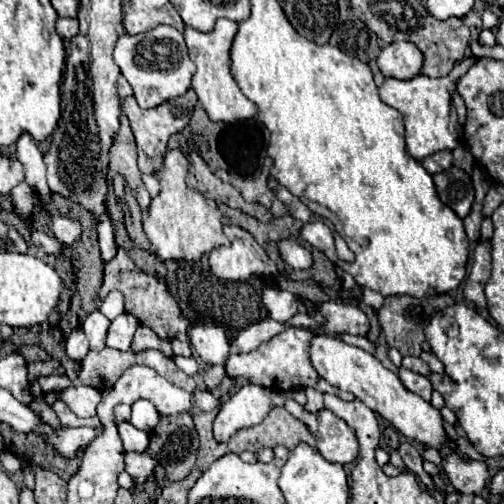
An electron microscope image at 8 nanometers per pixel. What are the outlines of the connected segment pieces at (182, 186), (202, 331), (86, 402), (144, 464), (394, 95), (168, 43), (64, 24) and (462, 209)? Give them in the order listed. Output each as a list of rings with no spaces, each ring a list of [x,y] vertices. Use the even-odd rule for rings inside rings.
[[[171,150],[165,156],[161,170],[161,194],[153,198],[151,208],[143,214],[143,228],[151,240],[151,250],[159,260],[199,260],[217,246],[229,246],[223,234],[223,216],[215,202],[207,200],[185,184],[189,162],[181,150]]]
[[[195,324],[189,332],[189,340],[197,356],[205,364],[225,364],[229,358],[229,340],[225,330],[215,324]]]
[[[71,386],[59,394],[59,398],[81,418],[95,414],[97,404],[101,402],[101,392],[91,386]]]
[[[131,452],[125,458],[125,470],[137,484],[143,484],[153,474],[153,468],[155,468],[153,458],[143,458],[137,452]]]
[[[477,56],[463,58],[459,64],[455,64],[451,74],[443,76],[443,78],[429,78],[425,74],[419,74],[419,76],[415,76],[411,80],[387,78],[385,84],[379,88],[381,100],[385,104],[389,104],[391,108],[401,112],[401,116],[405,120],[407,152],[415,160],[423,160],[425,156],[441,152],[441,150],[455,150],[461,144],[463,128],[457,122],[457,112],[455,112],[455,106],[453,106],[453,92],[455,92],[457,80],[475,62],[477,62]]]
[[[159,24],[143,34],[123,34],[117,40],[113,58],[121,68],[121,74],[129,80],[135,90],[137,104],[141,108],[155,108],[165,100],[183,96],[191,88],[191,78],[195,74],[195,64],[189,58],[183,32],[173,26]]]
[[[57,18],[57,32],[61,38],[71,38],[79,32],[77,28],[77,18]]]
[[[451,166],[445,172],[433,174],[433,182],[435,182],[437,194],[443,200],[443,204],[455,210],[459,218],[465,218],[475,198],[475,190],[473,190],[469,176],[461,168]]]

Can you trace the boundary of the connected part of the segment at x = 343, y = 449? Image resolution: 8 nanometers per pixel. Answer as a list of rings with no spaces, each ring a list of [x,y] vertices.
[[[331,410],[305,414],[303,422],[315,436],[317,448],[327,460],[351,464],[357,458],[359,442],[355,438],[355,432],[347,426],[345,420],[335,416]]]

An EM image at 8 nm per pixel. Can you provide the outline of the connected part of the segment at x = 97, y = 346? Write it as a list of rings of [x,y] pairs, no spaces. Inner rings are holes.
[[[97,310],[97,312],[91,312],[85,322],[81,324],[87,340],[89,340],[89,346],[93,350],[101,350],[105,346],[105,336],[107,336],[107,328],[109,328],[109,320]]]

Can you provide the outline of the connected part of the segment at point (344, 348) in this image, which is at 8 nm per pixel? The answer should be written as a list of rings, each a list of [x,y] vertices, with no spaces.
[[[319,334],[311,340],[309,354],[311,354],[311,362],[313,362],[315,370],[319,372],[319,376],[323,376],[329,384],[333,384],[337,388],[355,394],[373,412],[381,414],[387,422],[391,422],[403,436],[417,440],[423,446],[431,446],[435,450],[441,450],[443,444],[449,442],[451,452],[455,452],[463,460],[469,460],[467,456],[463,456],[459,452],[455,440],[451,440],[447,436],[441,412],[437,408],[433,408],[429,402],[425,402],[421,396],[409,392],[403,386],[403,382],[399,380],[399,376],[395,372],[387,370],[373,354],[367,354],[361,348],[345,344],[343,340],[335,338],[335,336],[327,336],[327,334]]]

